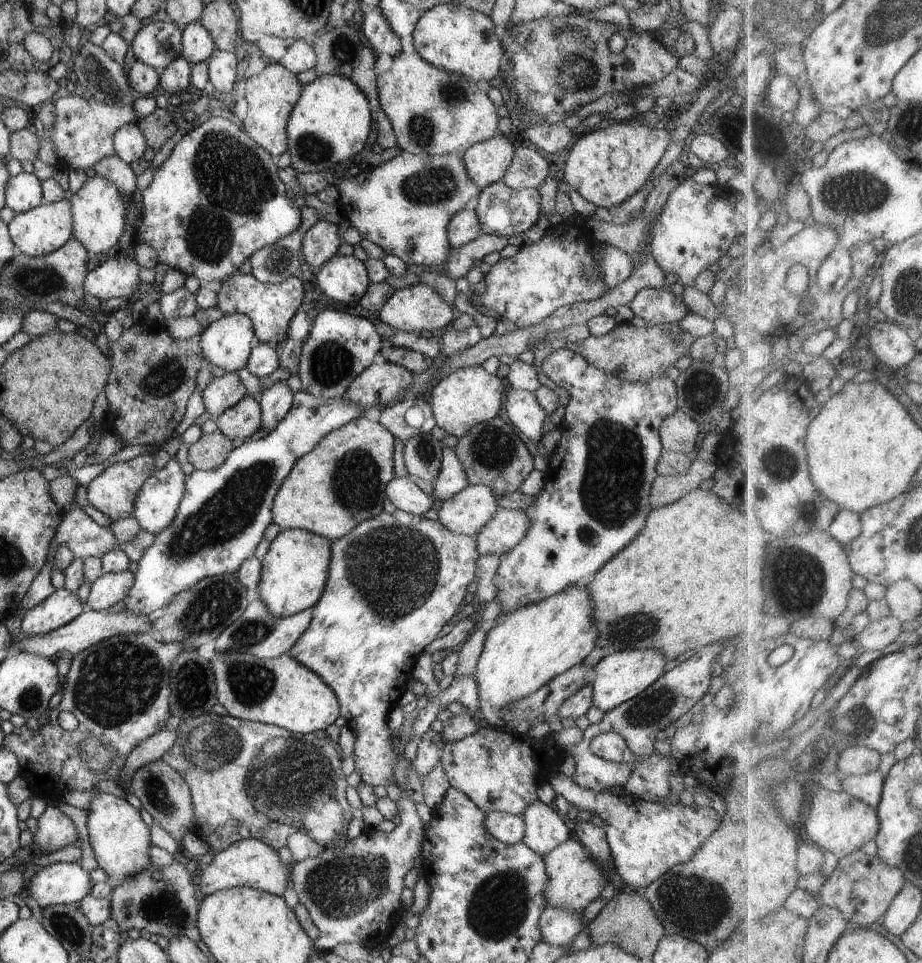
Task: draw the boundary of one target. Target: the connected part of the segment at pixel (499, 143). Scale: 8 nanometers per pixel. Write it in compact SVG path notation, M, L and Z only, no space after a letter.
M502 133L474 144L461 154L462 162L468 172L468 180L480 190L499 183L506 175L514 159L514 146Z

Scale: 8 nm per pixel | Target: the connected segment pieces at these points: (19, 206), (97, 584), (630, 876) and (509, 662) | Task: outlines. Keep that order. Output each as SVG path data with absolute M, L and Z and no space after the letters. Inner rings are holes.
M22 171L18 176L11 177L5 190L5 207L14 213L24 213L43 205L41 181Z
M130 570L116 573L103 573L92 584L86 609L91 611L106 611L114 604L122 601L132 588L134 574Z
M562 772L554 774L549 784L556 795L566 798L570 805L578 810L590 811L592 815L598 814L604 823L602 828L612 854L614 872L626 882L626 886L638 890L654 882L668 868L690 860L722 822L720 814L711 807L666 804L662 801L656 804L623 791L593 792L581 788Z
M568 586L560 594L544 598L536 604L522 606L495 619L496 626L486 634L475 680L478 688L478 710L491 728L501 726L500 712L510 704L534 694L556 676L581 664L596 648L598 630L594 626L594 604L588 590Z

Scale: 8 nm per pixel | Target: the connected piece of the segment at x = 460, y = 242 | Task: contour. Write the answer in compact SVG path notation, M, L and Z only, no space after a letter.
M471 201L464 210L452 216L448 222L448 242L451 248L460 248L481 235L480 224L475 212L476 201Z

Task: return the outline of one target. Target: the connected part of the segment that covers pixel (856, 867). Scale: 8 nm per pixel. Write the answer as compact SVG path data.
M856 850L853 854L842 858L835 871L826 879L826 882L820 888L818 896L822 905L830 906L831 908L838 908L844 912L848 922L857 923L859 927L872 926L878 920L885 919L894 903L894 900L900 895L900 892L906 888L906 876L900 868L891 866L888 862L879 856L870 856L864 850Z

